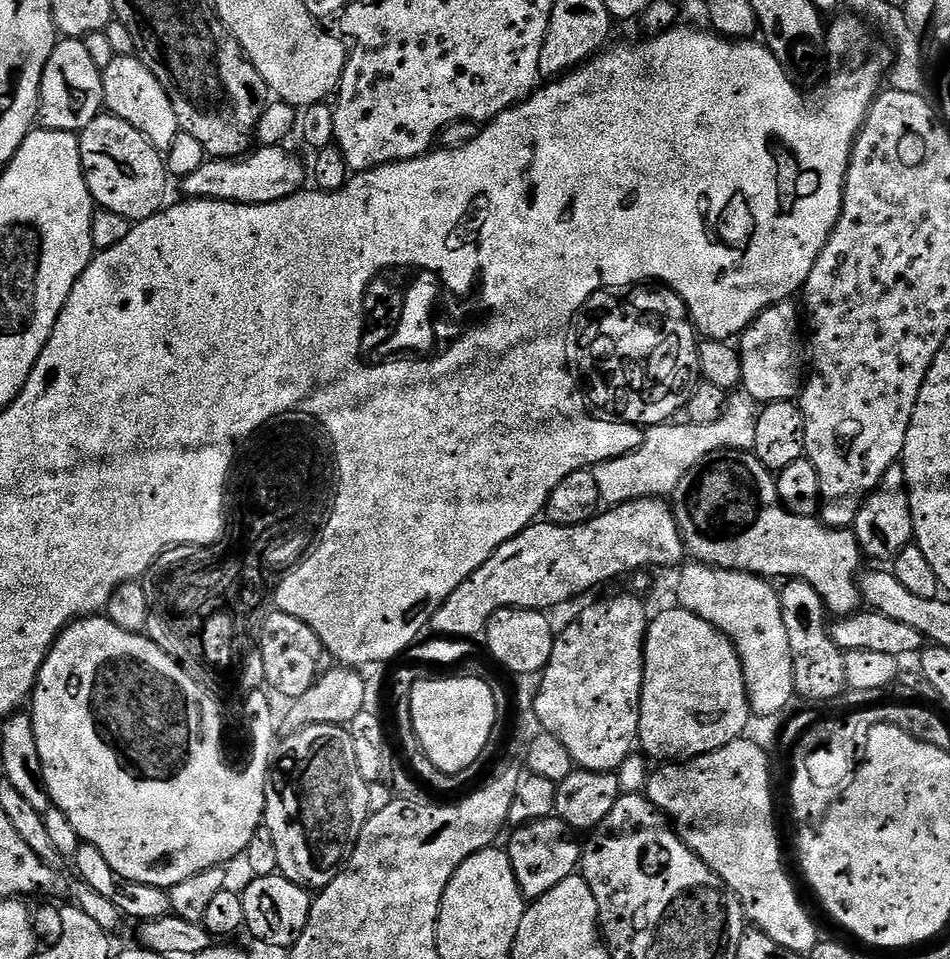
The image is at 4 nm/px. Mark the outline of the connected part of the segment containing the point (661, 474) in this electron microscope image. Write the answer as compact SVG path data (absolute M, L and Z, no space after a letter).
M729 395L728 405L724 408L722 418L709 424L669 422L651 425L644 432L644 440L630 454L614 458L596 465L591 469L594 482L598 482L598 494L605 505L615 506L631 500L649 498L668 498L676 491L678 482L697 464L716 452L727 452L733 448L739 452L754 449L754 430L758 408L747 395Z

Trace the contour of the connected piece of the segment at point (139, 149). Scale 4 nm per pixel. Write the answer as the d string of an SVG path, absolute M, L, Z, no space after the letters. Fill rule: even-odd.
M101 114L79 133L80 157L86 186L93 201L103 211L122 214L139 222L163 212L168 200L170 173L165 157L130 122L111 114Z

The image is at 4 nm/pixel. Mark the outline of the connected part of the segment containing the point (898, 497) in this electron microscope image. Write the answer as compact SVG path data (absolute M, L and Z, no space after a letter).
M897 462L886 470L880 484L868 495L858 510L854 531L860 543L861 553L872 560L895 561L904 548L913 543L912 511L908 497L908 483L903 463Z

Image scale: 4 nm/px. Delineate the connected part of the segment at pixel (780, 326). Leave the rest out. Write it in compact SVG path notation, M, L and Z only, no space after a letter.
M785 302L770 306L739 337L742 388L757 405L763 406L783 400L795 401L802 391L800 371L806 368L805 357L804 360L800 357L802 312L794 305L795 303Z

